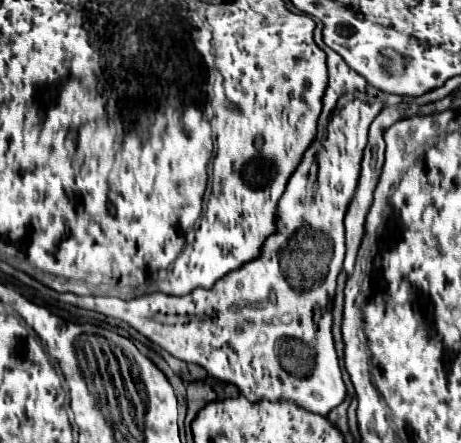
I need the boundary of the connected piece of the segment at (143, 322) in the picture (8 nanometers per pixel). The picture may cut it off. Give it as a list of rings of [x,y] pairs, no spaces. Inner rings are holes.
[[[319,21],[315,43],[327,53],[329,69],[323,111],[317,121],[317,137],[287,181],[285,193],[277,205],[277,231],[265,239],[261,247],[263,253],[257,259],[241,265],[231,277],[217,281],[213,289],[203,291],[203,287],[197,287],[181,297],[165,293],[147,293],[129,301],[117,297],[81,297],[75,293],[55,293],[27,274],[21,275],[21,281],[59,301],[95,309],[107,317],[129,323],[173,357],[203,365],[213,377],[235,383],[249,401],[289,399],[319,415],[327,415],[341,405],[347,397],[347,389],[333,339],[333,299],[345,257],[343,219],[359,185],[361,159],[367,145],[363,131],[369,129],[383,107],[401,103],[403,97],[383,95],[383,91],[375,91],[361,75],[355,75],[355,71],[321,41]],[[295,243],[297,251],[291,253],[297,257],[297,265],[295,273],[289,273],[287,267],[283,267],[283,259],[289,255],[289,245],[295,247]],[[233,303],[241,303],[241,309],[229,311]]]

